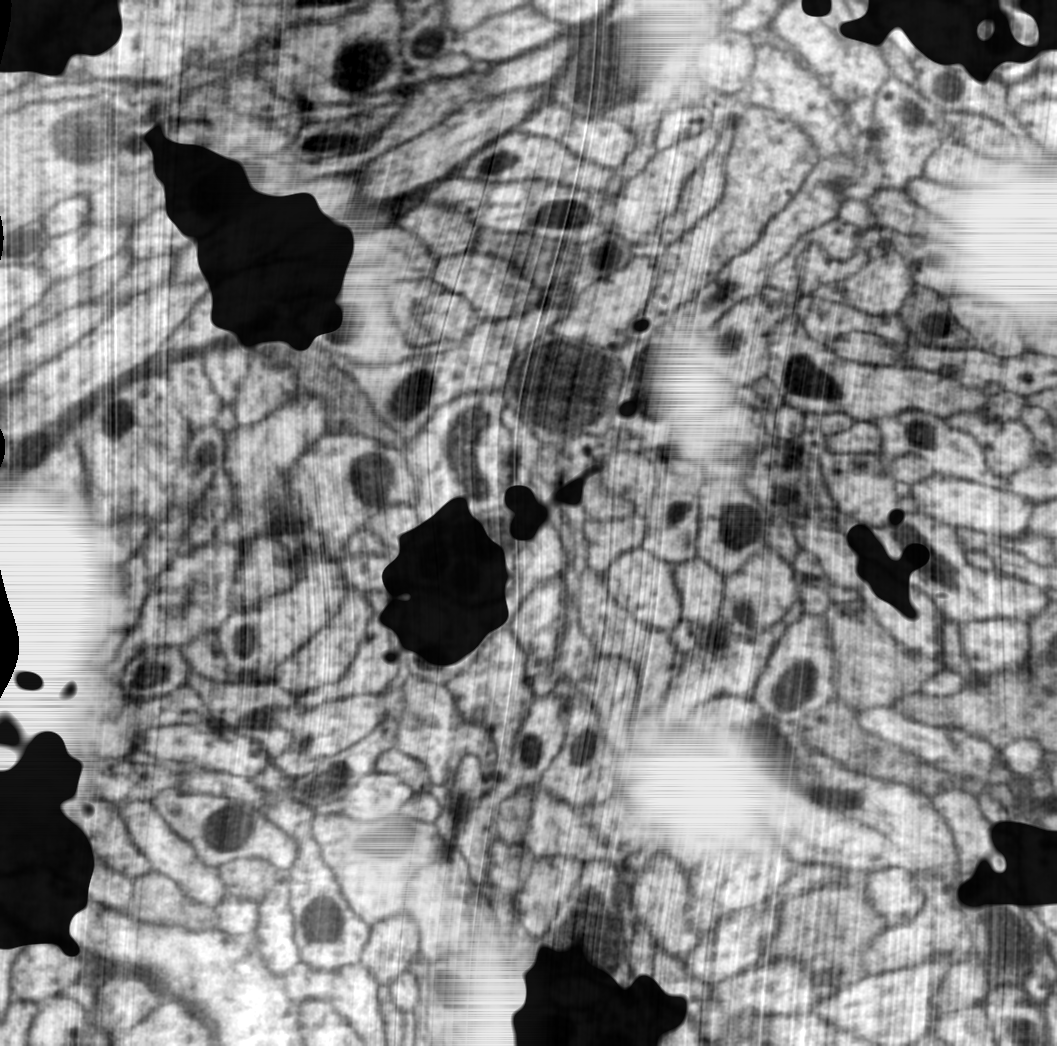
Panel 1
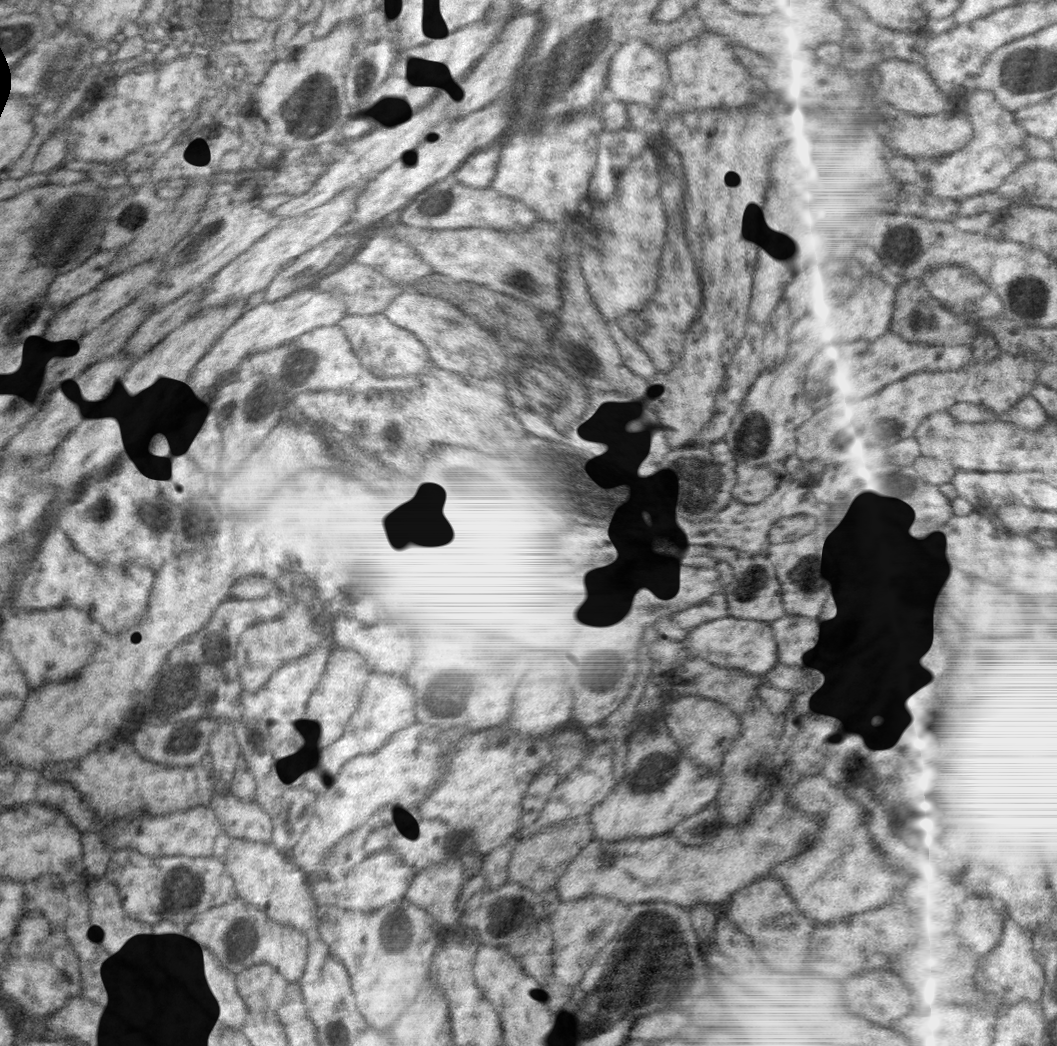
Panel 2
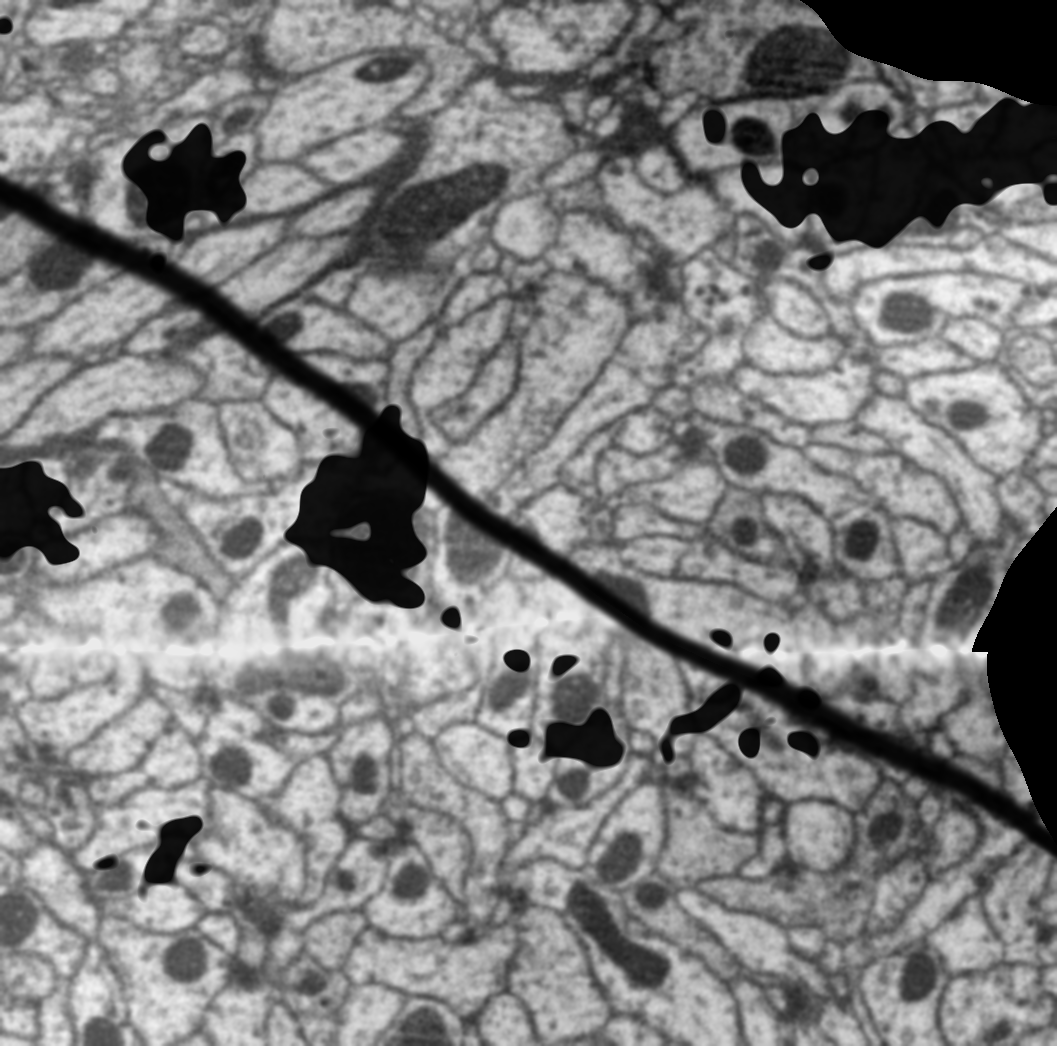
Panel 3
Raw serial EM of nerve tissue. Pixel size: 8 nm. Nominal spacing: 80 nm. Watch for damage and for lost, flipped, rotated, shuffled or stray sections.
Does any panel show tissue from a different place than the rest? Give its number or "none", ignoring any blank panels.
none

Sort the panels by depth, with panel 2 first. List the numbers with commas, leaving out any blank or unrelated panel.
2, 3, 1

